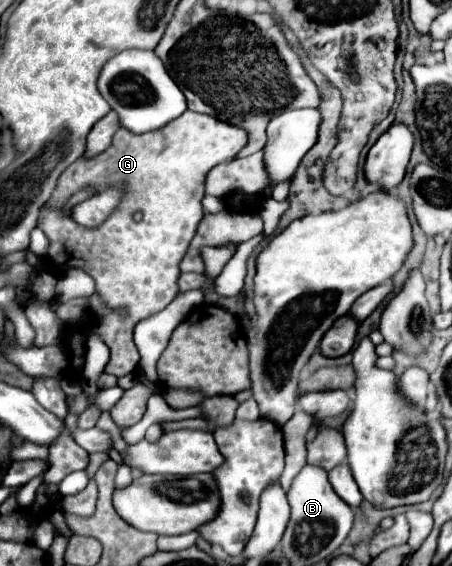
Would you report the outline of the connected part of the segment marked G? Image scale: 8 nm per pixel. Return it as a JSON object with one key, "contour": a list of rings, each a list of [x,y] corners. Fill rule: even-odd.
{"contour":[[[184,111],[166,127],[142,135],[118,129],[106,151],[90,159],[82,155],[60,175],[52,197],[38,217],[38,229],[42,229],[50,241],[46,259],[54,265],[54,271],[66,271],[70,267],[86,271],[96,281],[96,293],[106,307],[128,309],[128,317],[118,317],[118,313],[108,313],[104,317],[84,315],[76,323],[68,323],[70,329],[64,339],[70,353],[68,377],[82,375],[86,341],[92,331],[110,347],[106,373],[120,379],[136,371],[140,355],[132,341],[134,325],[162,311],[176,295],[178,265],[204,215],[200,203],[204,197],[204,177],[214,165],[234,159],[244,145],[246,131],[230,127],[210,115]],[[86,185],[92,185],[96,193],[110,187],[122,187],[120,205],[98,227],[82,227],[62,209],[68,205],[70,197]],[[138,209],[144,213],[140,223],[132,219],[132,213]]]}

